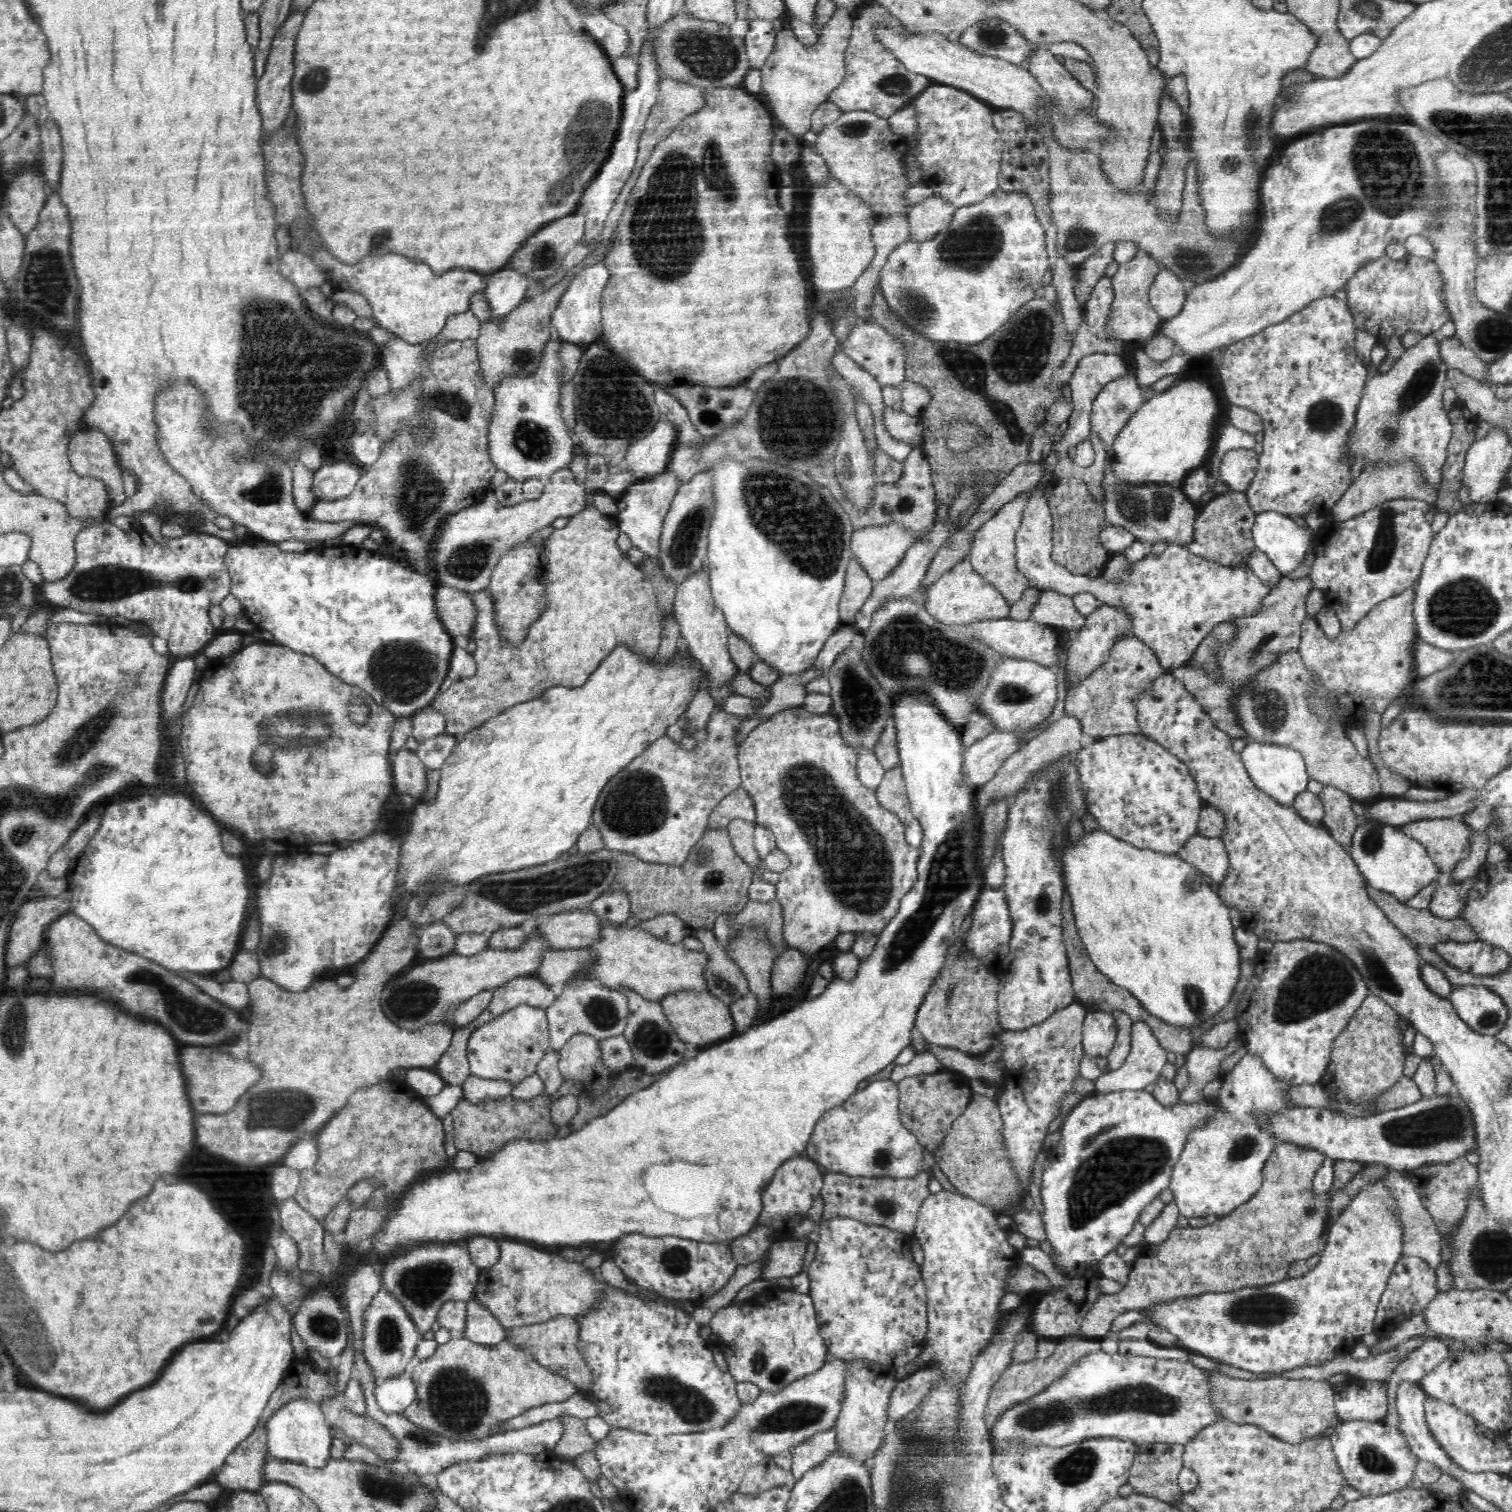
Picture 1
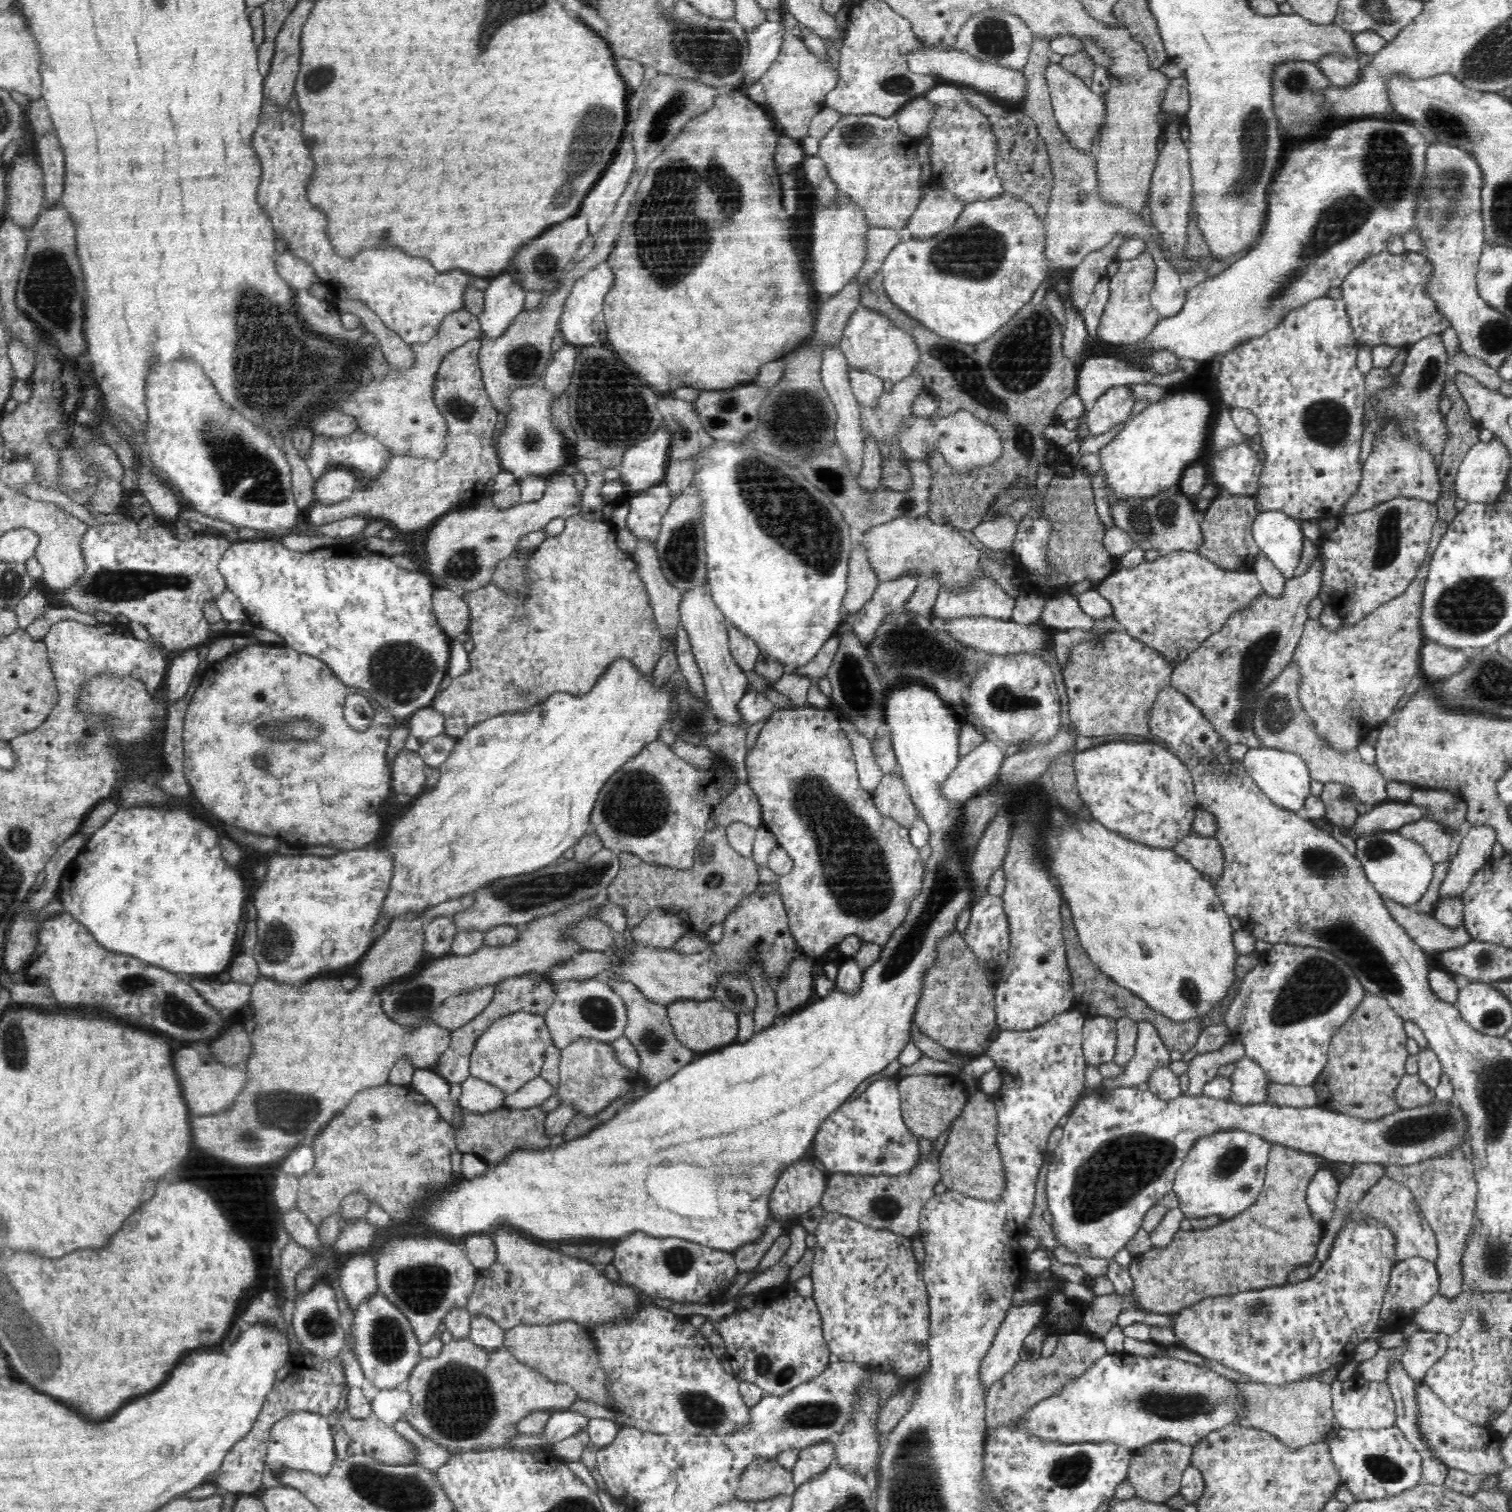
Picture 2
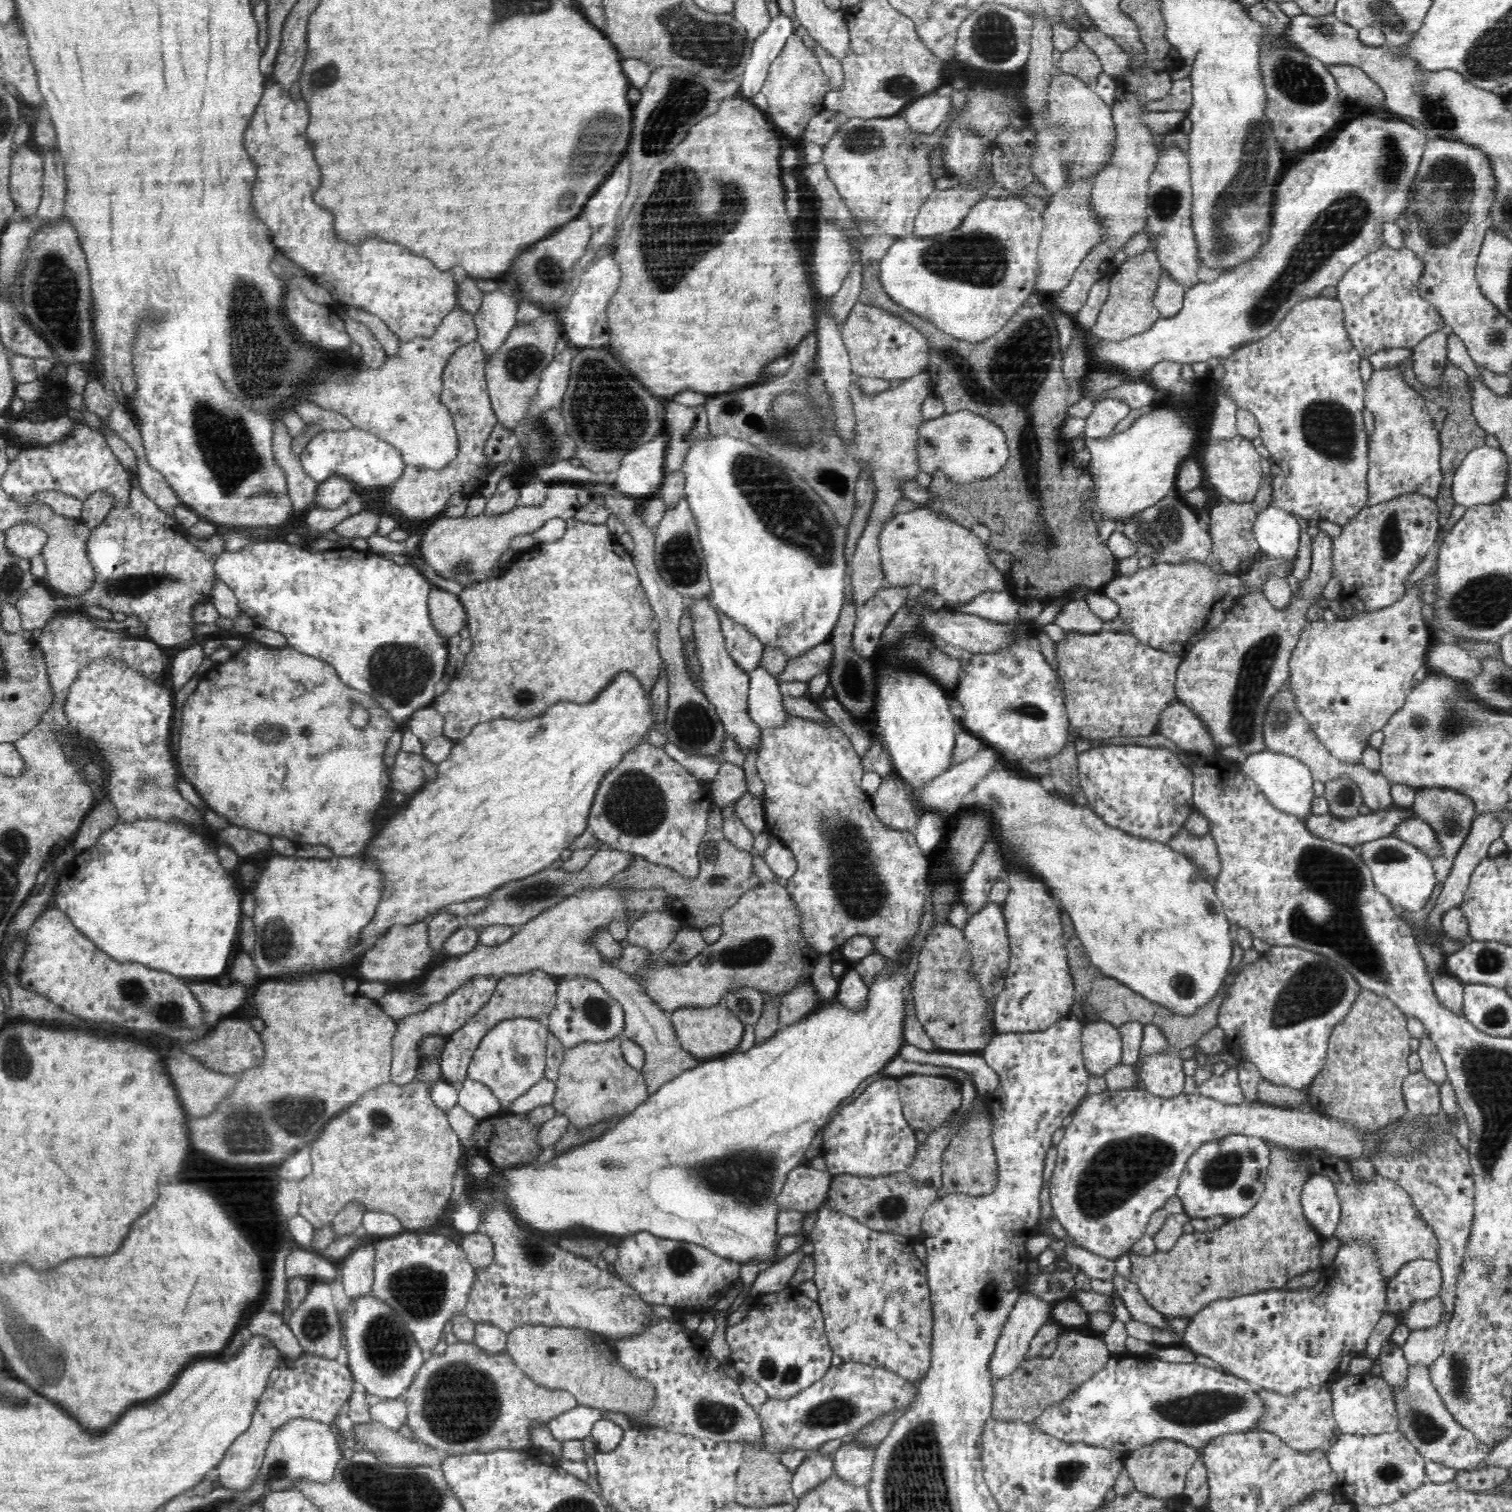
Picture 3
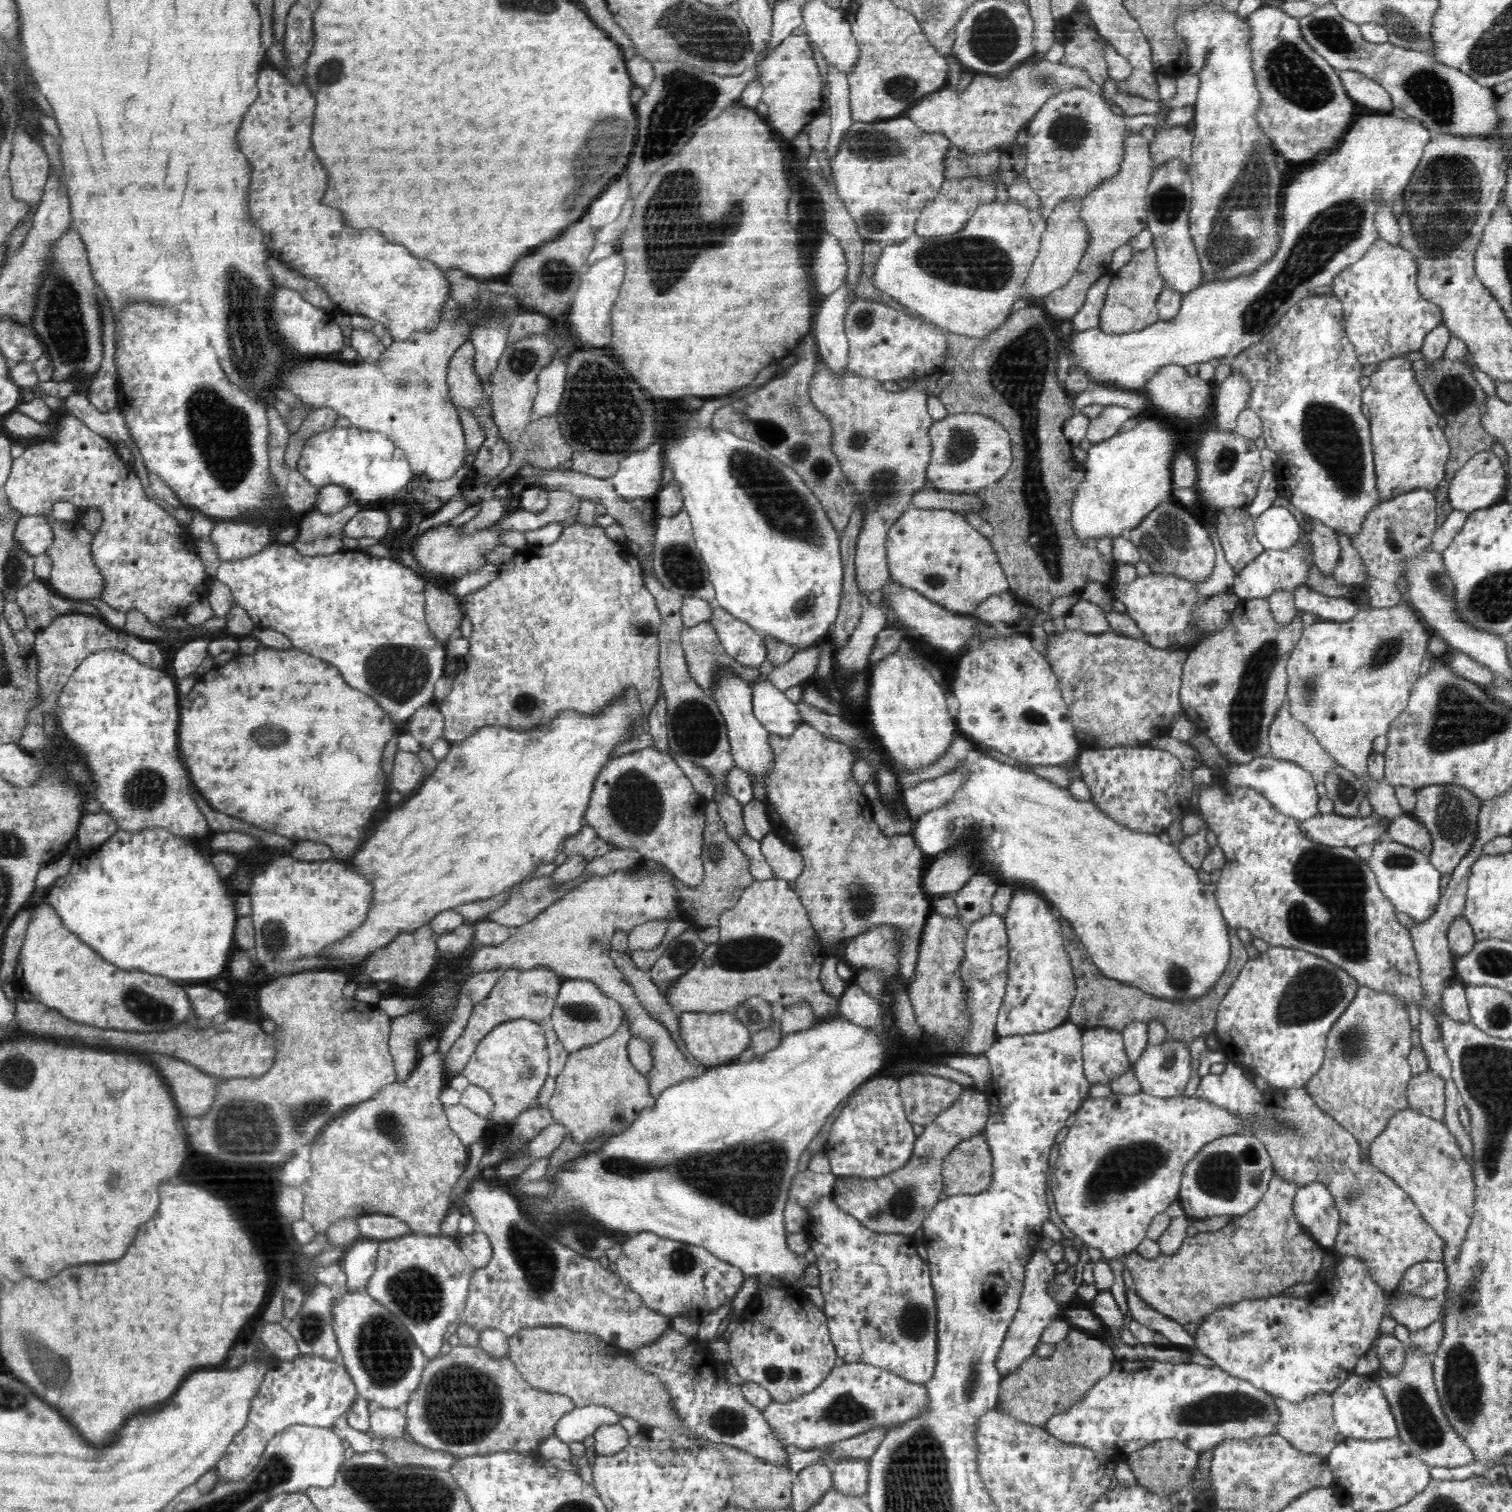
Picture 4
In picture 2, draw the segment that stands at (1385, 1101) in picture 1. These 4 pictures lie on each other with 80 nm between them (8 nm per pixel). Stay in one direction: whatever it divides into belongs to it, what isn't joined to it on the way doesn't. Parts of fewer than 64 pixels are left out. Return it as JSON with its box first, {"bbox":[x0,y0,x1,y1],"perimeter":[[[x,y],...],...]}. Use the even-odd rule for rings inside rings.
{"bbox":[1395,1074,1436,1110],"perimeter":[[[1417,1074],[1404,1075],[1401,1078],[1400,1084],[1395,1090],[1396,1102],[1399,1102],[1400,1109],[1412,1110],[1412,1108],[1424,1108],[1428,1104],[1434,1104],[1436,1102],[1436,1096],[1431,1088],[1428,1088],[1426,1084],[1420,1080]]]}

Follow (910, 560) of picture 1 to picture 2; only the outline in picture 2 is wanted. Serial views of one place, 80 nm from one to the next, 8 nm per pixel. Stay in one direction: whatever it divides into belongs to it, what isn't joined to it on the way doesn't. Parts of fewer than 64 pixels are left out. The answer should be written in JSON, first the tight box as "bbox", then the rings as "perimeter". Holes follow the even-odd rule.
{"bbox":[854,574,920,648],"perimeter":[[[914,574],[902,575],[898,579],[879,582],[871,599],[854,615],[854,634],[867,648],[880,629],[882,620],[893,610],[904,606],[919,585],[920,578]]]}

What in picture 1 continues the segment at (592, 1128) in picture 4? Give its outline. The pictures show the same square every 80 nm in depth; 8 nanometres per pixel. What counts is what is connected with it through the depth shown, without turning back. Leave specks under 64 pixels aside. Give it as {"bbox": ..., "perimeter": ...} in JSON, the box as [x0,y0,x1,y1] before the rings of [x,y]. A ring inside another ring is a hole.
{"bbox":[559,1035,623,1101],"perimeter":[[[576,1035],[568,1040],[567,1044],[559,1050],[560,1055],[560,1074],[565,1080],[577,1080],[582,1085],[582,1094],[586,1095],[592,1101],[598,1101],[614,1088],[616,1080],[622,1080],[623,1071],[610,1069],[602,1056],[602,1047],[600,1042],[588,1035]]]}

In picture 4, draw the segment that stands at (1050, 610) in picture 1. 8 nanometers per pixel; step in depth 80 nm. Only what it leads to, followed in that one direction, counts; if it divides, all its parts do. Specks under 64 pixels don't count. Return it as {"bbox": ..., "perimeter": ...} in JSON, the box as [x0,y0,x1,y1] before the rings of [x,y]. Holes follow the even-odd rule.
{"bbox":[1062,598,1111,634],"perimeter":[[[1082,598],[1066,613],[1062,627],[1092,634],[1111,631],[1104,610],[1099,605]]]}

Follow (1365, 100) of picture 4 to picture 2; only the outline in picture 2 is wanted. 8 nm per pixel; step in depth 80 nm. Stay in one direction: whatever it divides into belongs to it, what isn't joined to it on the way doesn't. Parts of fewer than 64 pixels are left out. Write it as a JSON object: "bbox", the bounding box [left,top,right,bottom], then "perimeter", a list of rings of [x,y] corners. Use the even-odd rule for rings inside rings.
{"bbox":[1315,52,1364,87],"perimeter":[[[1340,52],[1320,56],[1315,62],[1320,72],[1336,87],[1348,87],[1360,82],[1360,72],[1364,66],[1357,58],[1347,57]]]}

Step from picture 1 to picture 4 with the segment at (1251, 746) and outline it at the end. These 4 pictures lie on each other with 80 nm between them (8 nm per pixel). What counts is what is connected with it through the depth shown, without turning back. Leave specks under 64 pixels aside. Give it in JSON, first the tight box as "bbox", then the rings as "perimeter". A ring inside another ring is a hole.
{"bbox":[1222,755,1319,822],"perimeter":[[[1266,755],[1250,764],[1226,768],[1222,771],[1222,778],[1229,786],[1248,787],[1260,792],[1269,803],[1272,803],[1276,810],[1299,822],[1311,819],[1319,814],[1319,797],[1315,789],[1316,782],[1313,776],[1304,768],[1286,760],[1277,760],[1277,758]]]}

